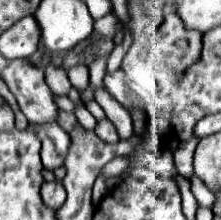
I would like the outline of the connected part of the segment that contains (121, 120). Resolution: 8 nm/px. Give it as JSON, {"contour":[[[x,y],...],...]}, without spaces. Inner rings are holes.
{"contour":[[[103,88],[95,90],[95,100],[103,106],[105,116],[115,124],[115,128],[119,132],[119,138],[121,140],[131,138],[133,136],[133,124],[131,124],[129,112],[121,104],[117,104],[117,100],[107,90],[103,90]]]}

